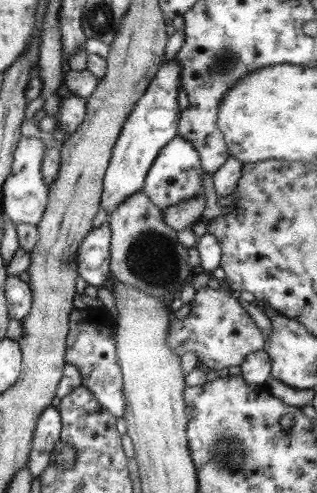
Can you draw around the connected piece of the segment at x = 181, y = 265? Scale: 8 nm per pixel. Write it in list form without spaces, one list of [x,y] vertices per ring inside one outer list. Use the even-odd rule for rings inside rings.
[[[140,190],[131,194],[107,216],[110,226],[110,276],[149,296],[178,294],[193,277],[187,249],[177,240],[176,232],[165,224],[162,211]]]

